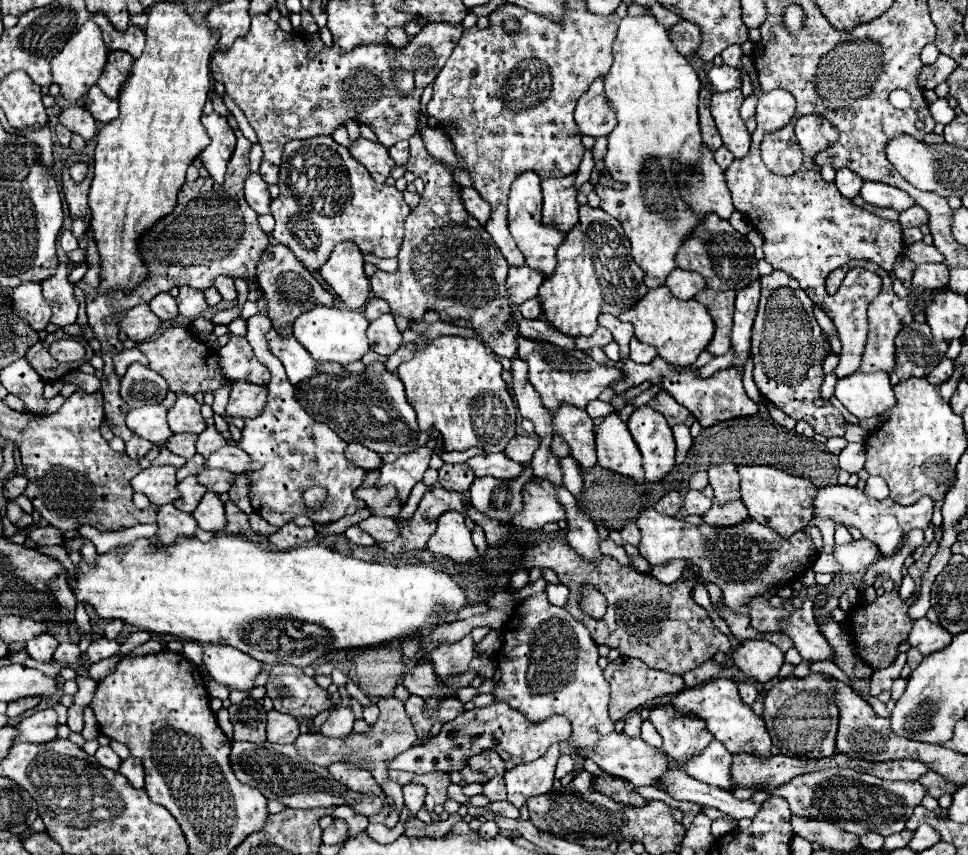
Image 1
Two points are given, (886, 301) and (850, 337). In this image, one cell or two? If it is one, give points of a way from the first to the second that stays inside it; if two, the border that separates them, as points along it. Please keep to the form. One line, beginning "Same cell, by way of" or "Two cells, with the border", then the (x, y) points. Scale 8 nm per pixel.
Two cells, with the border (859, 369), (868, 336), (868, 316)

